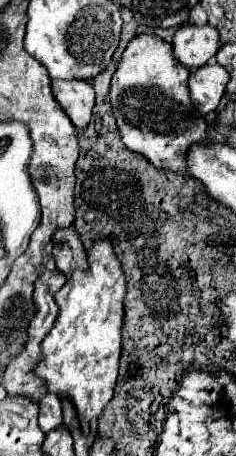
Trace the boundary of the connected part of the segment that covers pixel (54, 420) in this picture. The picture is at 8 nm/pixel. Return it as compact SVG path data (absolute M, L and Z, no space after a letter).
M44 396L40 400L40 418L38 418L40 430L44 434L56 430L62 426L62 404L58 396Z

